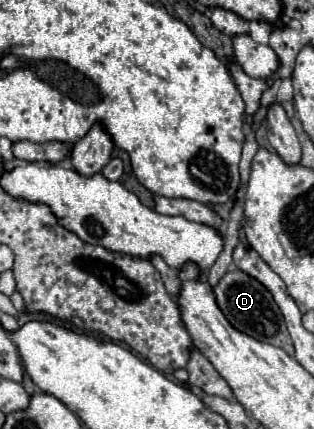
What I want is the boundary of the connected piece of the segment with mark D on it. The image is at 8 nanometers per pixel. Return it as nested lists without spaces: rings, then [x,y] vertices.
[[[228,271],[220,283],[216,285],[214,289],[214,295],[216,295],[216,303],[218,307],[222,309],[222,313],[226,315],[226,319],[230,321],[230,325],[258,341],[264,341],[264,343],[270,343],[274,347],[280,347],[284,349],[290,357],[294,355],[294,345],[292,345],[292,339],[286,331],[286,323],[284,323],[284,317],[282,317],[282,311],[280,307],[274,303],[270,291],[256,279],[252,279],[250,275],[246,275],[244,271]]]

